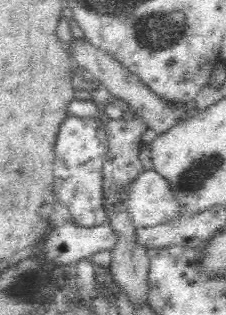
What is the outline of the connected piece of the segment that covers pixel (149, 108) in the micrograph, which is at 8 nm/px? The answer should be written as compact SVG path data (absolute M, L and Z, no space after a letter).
M74 40L70 45L70 55L74 63L79 63L79 65L91 71L93 76L98 79L100 86L107 88L114 97L125 100L129 105L129 109L136 116L142 118L147 127L154 129L158 133L169 131L187 117L187 113L189 113L187 102L169 100L154 92L137 74L121 65L106 51L93 47L87 40Z

